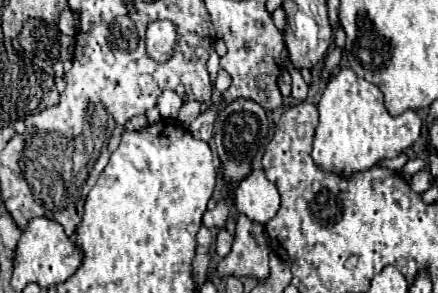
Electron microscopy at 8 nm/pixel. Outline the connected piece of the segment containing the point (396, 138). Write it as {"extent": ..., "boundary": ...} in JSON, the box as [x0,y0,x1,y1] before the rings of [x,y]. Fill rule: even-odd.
{"extent":[312,69,422,179],"boundary":[[[342,69],[328,81],[318,103],[318,111],[320,123],[314,135],[312,159],[322,171],[338,173],[346,179],[354,173],[368,171],[382,159],[398,157],[420,137],[422,129],[422,119],[416,111],[392,117],[384,107],[382,91],[366,79],[360,79],[352,69]]]}

